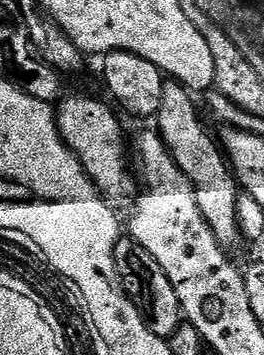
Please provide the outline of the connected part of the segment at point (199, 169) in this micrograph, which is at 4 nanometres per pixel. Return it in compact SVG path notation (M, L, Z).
M165 82L165 93L161 97L161 109L157 116L157 134L163 138L163 144L169 149L181 173L194 187L201 217L205 217L219 244L228 245L227 243L235 243L241 239L237 215L241 191L220 144L216 140L214 143L210 133L203 128L199 111L195 108L195 99L196 96L180 83Z

